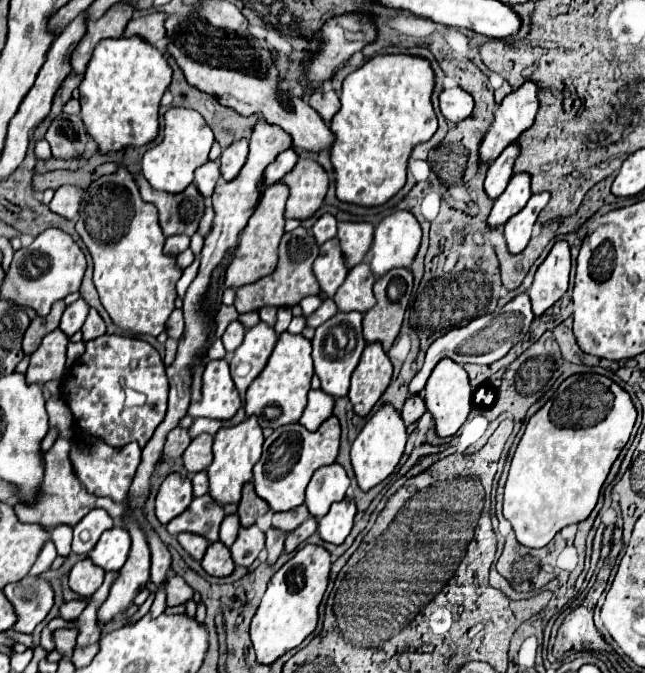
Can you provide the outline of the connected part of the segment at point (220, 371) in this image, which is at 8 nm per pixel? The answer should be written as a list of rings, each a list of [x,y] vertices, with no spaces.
[[[208,361],[202,373],[202,399],[189,406],[187,415],[208,419],[232,419],[242,407],[238,389],[232,383],[228,363]]]

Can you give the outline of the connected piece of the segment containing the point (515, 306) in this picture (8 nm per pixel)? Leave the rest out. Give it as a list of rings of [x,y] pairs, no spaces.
[[[524,293],[524,295],[518,295],[516,299],[512,299],[510,303],[506,303],[502,309],[498,309],[498,313],[482,315],[482,317],[470,321],[466,327],[454,329],[454,331],[446,333],[444,337],[436,339],[426,351],[426,359],[424,359],[422,369],[408,383],[408,395],[418,395],[424,389],[424,385],[426,385],[432,369],[436,367],[436,363],[446,359],[446,357],[458,365],[466,365],[466,363],[490,365],[490,363],[502,359],[518,341],[524,339],[524,335],[528,335],[532,319],[534,319],[534,315],[530,311],[530,297],[528,297],[528,293]]]

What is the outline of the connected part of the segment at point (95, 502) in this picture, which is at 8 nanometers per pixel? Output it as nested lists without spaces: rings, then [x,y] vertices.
[[[58,437],[58,441],[52,445],[52,449],[44,455],[46,473],[44,473],[42,491],[38,495],[38,503],[34,507],[24,507],[24,503],[16,503],[16,507],[14,507],[16,517],[22,523],[36,523],[36,525],[40,525],[44,529],[54,529],[58,525],[74,527],[88,511],[92,511],[96,507],[102,507],[102,509],[106,509],[110,513],[110,517],[116,523],[122,523],[122,515],[126,513],[124,511],[126,505],[124,503],[114,503],[112,499],[102,499],[102,497],[96,497],[96,495],[88,493],[86,487],[82,487],[82,483],[72,473],[72,465],[70,465],[68,455],[70,455],[70,439]]]

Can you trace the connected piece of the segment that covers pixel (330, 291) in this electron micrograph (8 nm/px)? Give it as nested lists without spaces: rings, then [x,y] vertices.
[[[330,239],[320,247],[320,255],[314,261],[314,275],[322,287],[322,291],[332,297],[336,289],[344,283],[348,271],[346,263],[342,263],[342,253],[338,247],[338,239]]]

